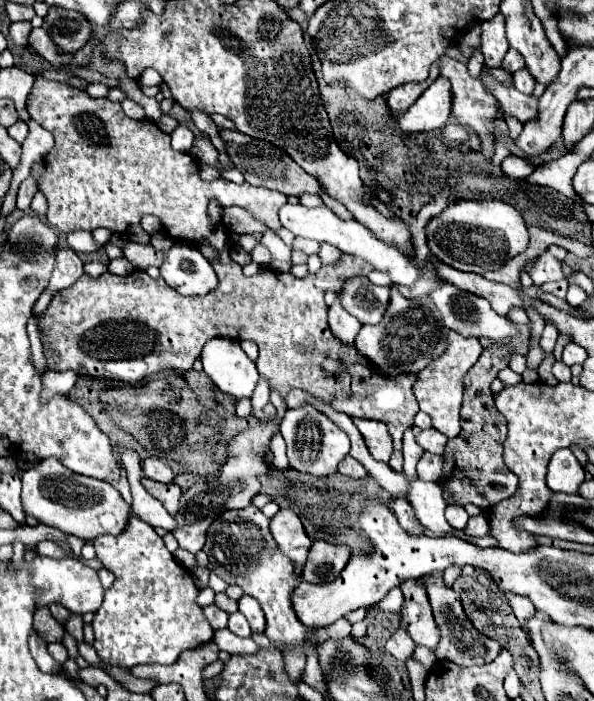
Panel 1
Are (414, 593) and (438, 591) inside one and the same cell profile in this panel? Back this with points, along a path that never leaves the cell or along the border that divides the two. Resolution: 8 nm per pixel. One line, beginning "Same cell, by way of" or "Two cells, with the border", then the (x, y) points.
Two cells, with the border (424, 579), (424, 586), (427, 590), (431, 609), (433, 610), (433, 617), (436, 619), (437, 627), (440, 631), (440, 643), (435, 651)

